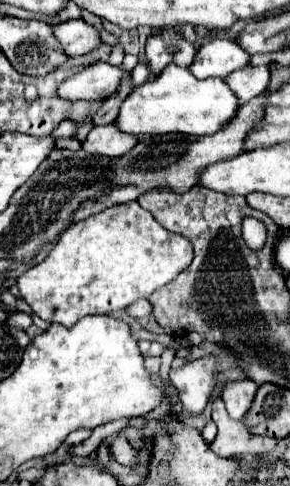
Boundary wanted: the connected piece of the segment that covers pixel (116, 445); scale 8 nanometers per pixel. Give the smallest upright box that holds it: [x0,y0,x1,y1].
[111,435,137,465]

